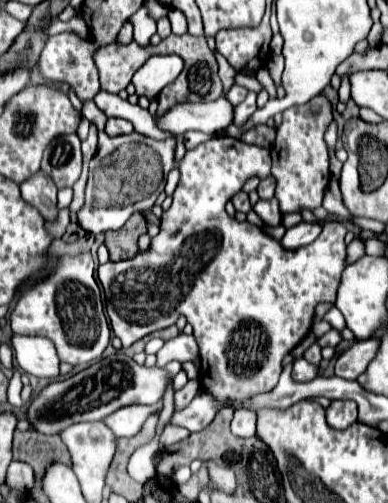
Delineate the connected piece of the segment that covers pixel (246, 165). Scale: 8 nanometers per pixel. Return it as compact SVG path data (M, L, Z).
M216 136L216 138L210 138L208 142L198 144L192 150L186 150L186 154L180 160L178 168L180 168L180 182L178 182L178 186L174 190L172 206L170 206L170 210L166 210L162 214L160 234L156 238L152 238L150 250L136 254L132 260L120 260L120 262L100 264L98 274L100 274L100 282L102 282L102 288L104 288L104 294L106 294L106 312L108 312L108 318L110 318L112 332L120 338L122 348L128 348L128 346L132 346L140 338L144 338L144 336L148 336L148 334L152 334L156 330L162 330L175 324L178 316L184 314L186 320L192 324L196 342L200 346L200 362L202 362L200 364L200 386L202 386L202 390L206 390L208 394L212 394L224 406L230 406L232 402L236 402L236 408L242 408L242 404L246 400L254 398L256 394L268 392L268 384L278 384L278 368L282 368L284 356L290 354L310 334L310 330L312 330L314 306L320 304L320 302L324 302L324 300L334 300L336 288L340 284L340 274L342 274L344 262L346 262L346 242L344 242L346 228L344 228L344 224L324 224L320 236L312 244L302 246L298 250L284 250L278 240L272 240L272 236L266 236L258 226L252 226L250 222L238 222L238 220L230 218L226 214L226 210L224 210L226 200L232 198L244 186L244 182L250 176L266 178L270 174L270 150L266 150L266 148L250 146L250 144L246 144L246 142L238 140L238 138L230 138L230 136Z

